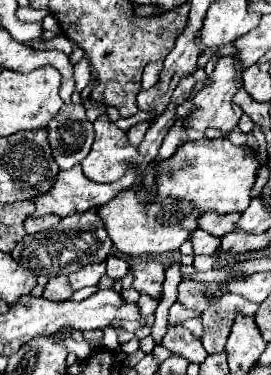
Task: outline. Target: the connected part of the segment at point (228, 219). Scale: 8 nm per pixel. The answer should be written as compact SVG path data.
M206 212L200 216L198 224L202 230L214 234L214 236L224 236L236 228L240 214L218 214L218 212Z

